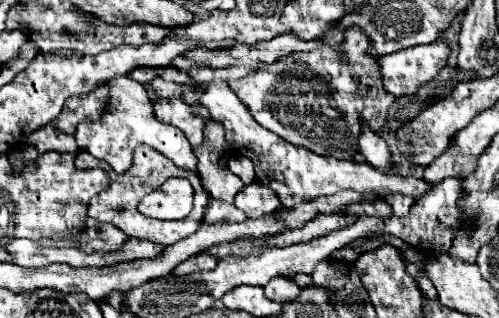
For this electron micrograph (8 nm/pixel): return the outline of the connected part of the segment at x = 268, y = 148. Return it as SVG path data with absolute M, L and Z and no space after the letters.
M213 81L213 83L201 85L199 91L203 91L201 103L209 109L211 119L225 127L229 147L253 161L255 181L259 181L265 187L271 187L277 193L283 207L291 209L303 201L311 201L321 195L333 195L339 191L355 191L361 195L371 193L379 197L387 195L387 185L383 185L383 177L389 177L389 175L379 175L367 163L359 163L353 159L339 161L335 157L319 157L305 147L295 147L283 141L279 135L263 129L251 117L251 113L247 113L239 97L231 91L231 87L225 81Z

